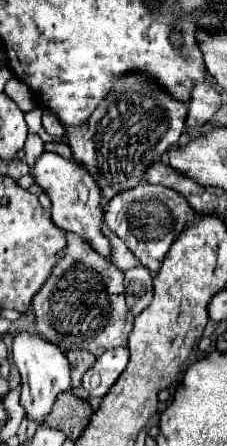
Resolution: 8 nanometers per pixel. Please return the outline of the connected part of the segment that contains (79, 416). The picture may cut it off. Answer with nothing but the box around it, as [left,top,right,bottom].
[43,390,91,430]

